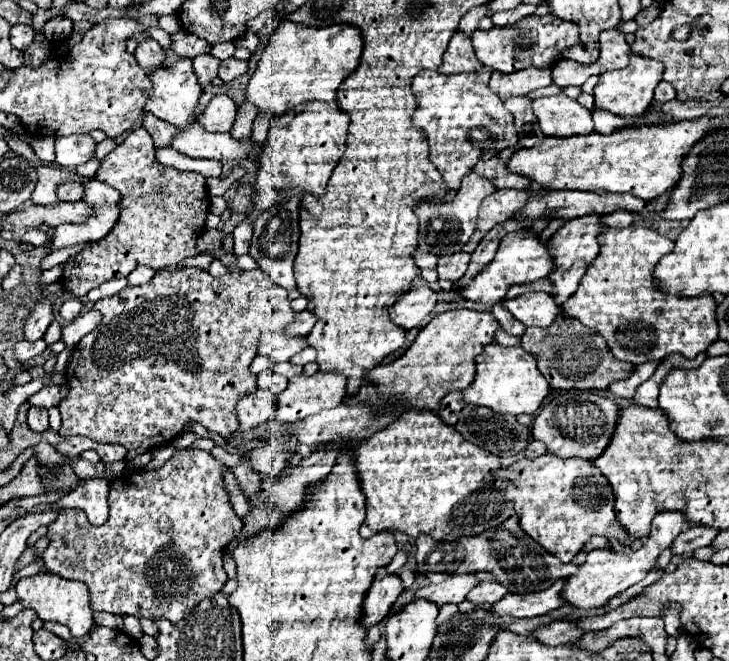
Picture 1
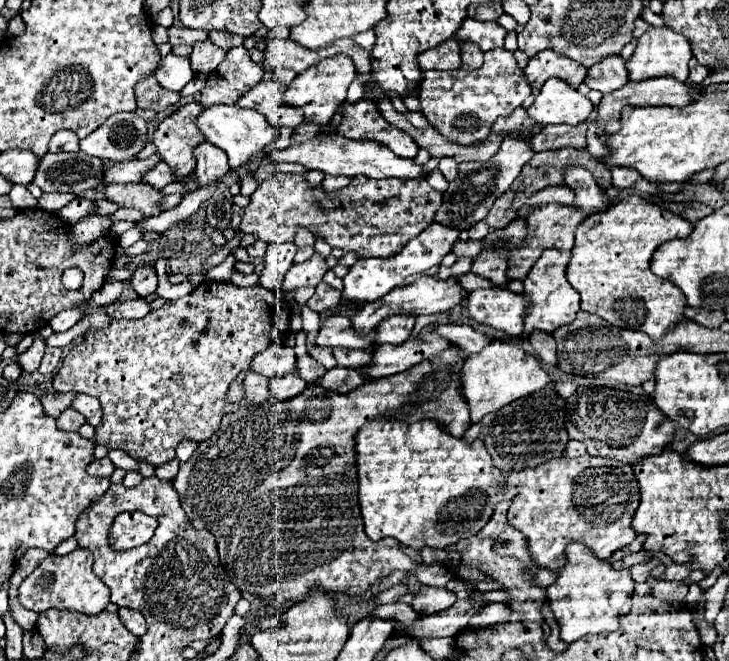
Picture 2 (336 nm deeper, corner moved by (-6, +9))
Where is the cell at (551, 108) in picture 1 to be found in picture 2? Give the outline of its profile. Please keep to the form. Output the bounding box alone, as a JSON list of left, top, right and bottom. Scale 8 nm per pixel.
[528,78,592,126]

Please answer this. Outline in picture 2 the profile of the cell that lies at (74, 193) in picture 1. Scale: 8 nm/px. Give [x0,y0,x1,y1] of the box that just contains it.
[104,154,162,184]

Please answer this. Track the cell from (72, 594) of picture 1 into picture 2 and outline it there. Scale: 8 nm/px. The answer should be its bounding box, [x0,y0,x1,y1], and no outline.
[20,548,110,614]

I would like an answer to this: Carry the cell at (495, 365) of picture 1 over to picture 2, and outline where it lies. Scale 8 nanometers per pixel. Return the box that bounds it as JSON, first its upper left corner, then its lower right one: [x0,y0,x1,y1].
[460,342,550,424]

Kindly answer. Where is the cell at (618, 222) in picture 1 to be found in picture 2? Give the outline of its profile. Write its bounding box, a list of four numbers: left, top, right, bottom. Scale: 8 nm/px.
[472,218,524,286]

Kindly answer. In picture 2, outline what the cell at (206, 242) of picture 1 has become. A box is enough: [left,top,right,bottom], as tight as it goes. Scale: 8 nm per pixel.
[240,172,442,258]

